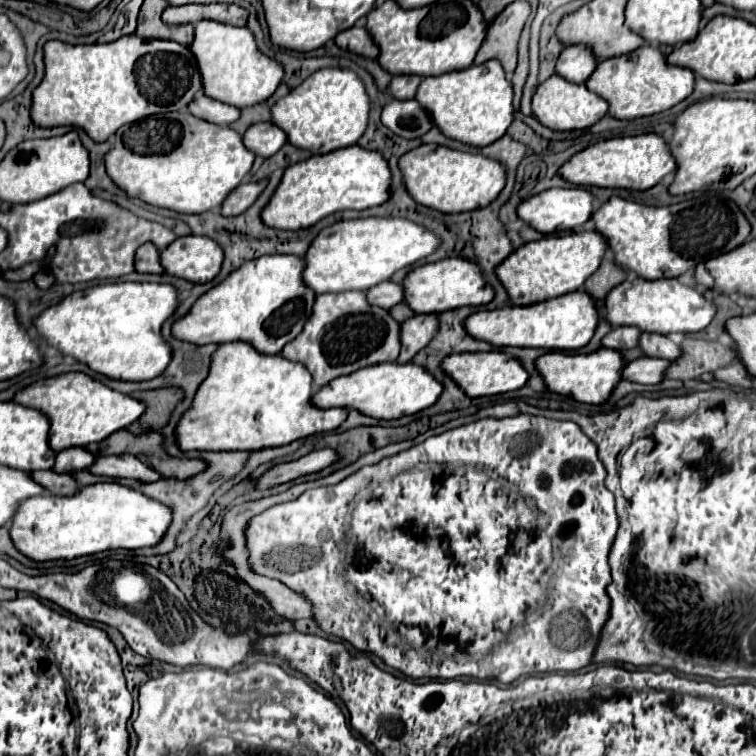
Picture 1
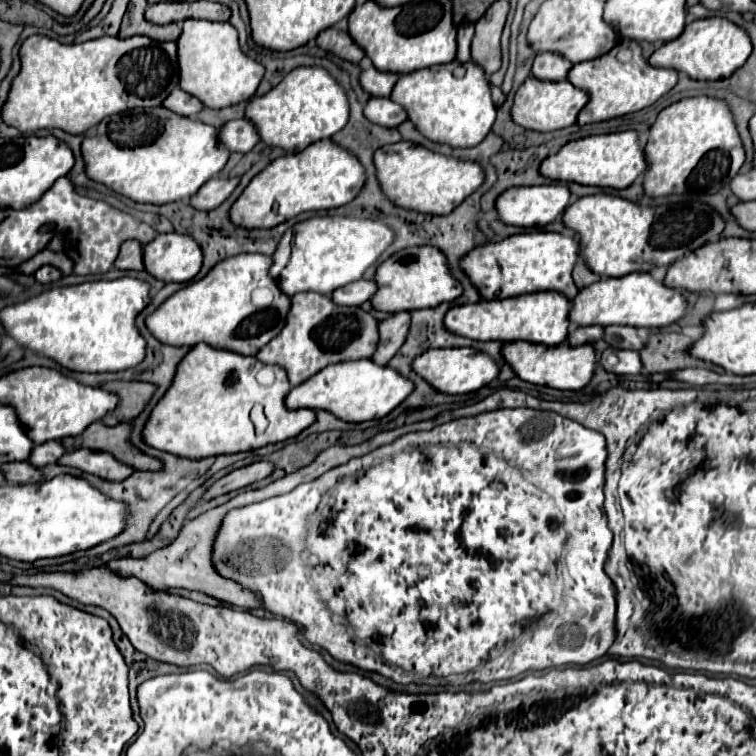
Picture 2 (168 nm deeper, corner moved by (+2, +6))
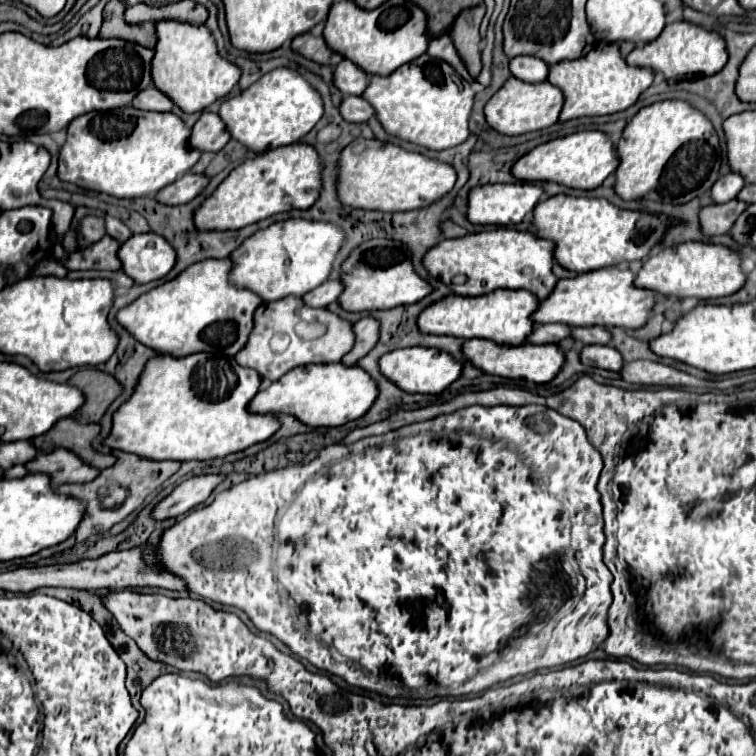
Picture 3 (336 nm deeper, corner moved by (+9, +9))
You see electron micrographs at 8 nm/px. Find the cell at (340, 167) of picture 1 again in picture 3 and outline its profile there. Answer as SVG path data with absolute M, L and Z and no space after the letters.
M288 144L268 150L236 166L218 188L196 208L192 220L198 230L238 230L268 216L310 208L320 192L322 162L308 144Z

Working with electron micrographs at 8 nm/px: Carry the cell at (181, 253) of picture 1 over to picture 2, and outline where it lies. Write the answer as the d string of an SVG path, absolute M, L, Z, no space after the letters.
M161 233L143 247L145 269L165 283L191 281L203 267L203 251L189 235Z

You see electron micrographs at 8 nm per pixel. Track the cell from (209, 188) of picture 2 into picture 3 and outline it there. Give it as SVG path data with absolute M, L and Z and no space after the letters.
M184 174L176 182L164 186L156 194L156 200L170 206L184 204L184 202L190 202L194 196L198 196L206 184L208 184L208 178L204 174Z

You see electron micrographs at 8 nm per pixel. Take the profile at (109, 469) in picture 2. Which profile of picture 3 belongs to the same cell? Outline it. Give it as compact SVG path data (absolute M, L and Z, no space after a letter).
M56 448L50 454L40 454L26 464L28 472L42 472L50 476L54 486L58 484L80 484L96 478L98 470L84 464L76 454L64 448Z

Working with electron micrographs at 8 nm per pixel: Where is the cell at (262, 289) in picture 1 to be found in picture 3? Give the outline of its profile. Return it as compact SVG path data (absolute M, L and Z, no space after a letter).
M204 260L192 264L176 278L144 292L134 302L116 312L118 324L122 324L138 342L150 346L158 354L188 356L192 352L212 352L234 356L248 340L252 330L252 314L262 300L250 292L234 288L228 282L232 262Z

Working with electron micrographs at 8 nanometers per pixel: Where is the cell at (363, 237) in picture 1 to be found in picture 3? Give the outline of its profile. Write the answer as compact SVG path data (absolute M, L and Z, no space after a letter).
M302 218L274 222L268 228L254 232L228 256L232 260L228 280L232 280L236 288L258 294L262 302L274 302L284 296L304 296L328 278L342 242L344 232L336 224Z

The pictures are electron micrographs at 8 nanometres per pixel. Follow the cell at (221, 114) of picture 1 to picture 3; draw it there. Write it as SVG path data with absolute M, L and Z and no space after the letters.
M150 86L148 90L144 90L142 94L136 94L136 98L132 100L132 108L140 108L140 110L154 110L154 112L170 112L172 110L172 102L168 96L160 94L160 90L156 90L154 86Z

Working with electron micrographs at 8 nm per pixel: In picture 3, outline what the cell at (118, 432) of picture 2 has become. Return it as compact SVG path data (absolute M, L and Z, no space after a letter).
M60 418L60 422L56 422L56 426L48 432L48 436L54 442L54 446L68 448L82 462L94 468L108 468L114 464L114 456L98 454L90 446L92 438L98 432L100 432L98 424L78 424L78 422L72 422L72 418Z

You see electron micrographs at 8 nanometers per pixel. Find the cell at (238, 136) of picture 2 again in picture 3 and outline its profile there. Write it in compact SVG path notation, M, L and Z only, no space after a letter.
M202 112L196 124L192 126L192 134L188 144L200 152L218 152L230 140L228 130L218 114Z

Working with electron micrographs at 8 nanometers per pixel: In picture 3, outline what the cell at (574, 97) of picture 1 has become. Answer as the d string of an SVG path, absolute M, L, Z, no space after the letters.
M512 76L488 100L488 104L484 106L484 114L486 114L488 126L494 128L496 132L500 132L504 136L518 136L518 134L526 134L526 132L548 128L554 122L558 122L562 104L564 104L562 92L556 90L556 86L552 86L550 82L526 84L526 82L522 82L522 80L518 80L518 78Z

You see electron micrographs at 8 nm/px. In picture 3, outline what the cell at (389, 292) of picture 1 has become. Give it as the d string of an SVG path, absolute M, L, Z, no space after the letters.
M330 280L330 282L324 282L318 288L306 292L302 298L304 298L306 304L310 304L314 308L324 308L330 302L336 302L336 298L340 296L340 292L342 292L342 282Z

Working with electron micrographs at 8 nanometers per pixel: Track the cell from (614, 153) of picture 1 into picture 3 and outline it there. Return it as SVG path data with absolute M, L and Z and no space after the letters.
M576 132L564 138L544 142L526 152L512 166L512 176L522 182L556 182L568 188L592 190L598 188L610 174L614 174L616 168L618 156L614 144L604 132Z

